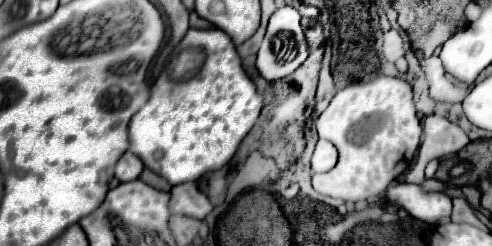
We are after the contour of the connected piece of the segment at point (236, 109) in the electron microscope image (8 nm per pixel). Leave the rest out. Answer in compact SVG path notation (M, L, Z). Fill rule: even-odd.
M189 28L181 42L185 42L185 48L203 48L205 60L199 50L177 54L171 64L171 76L181 82L157 80L149 100L129 124L129 150L137 154L149 170L169 180L171 186L197 180L205 172L225 166L235 156L241 140L253 128L263 108L263 98L245 74L235 44L225 32L217 28ZM201 60L203 72L195 74ZM193 74L193 80L183 80Z

